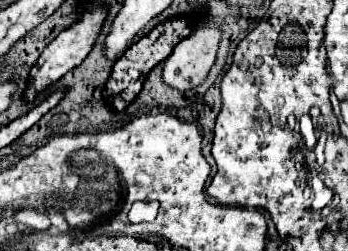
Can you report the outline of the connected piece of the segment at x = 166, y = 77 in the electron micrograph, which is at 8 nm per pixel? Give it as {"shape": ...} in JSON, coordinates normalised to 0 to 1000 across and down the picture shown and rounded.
{"shape":[[[609,104],[529,151],[471,239],[466,319],[511,367],[575,343],[621,239],[626,159],[632,127]]]}

